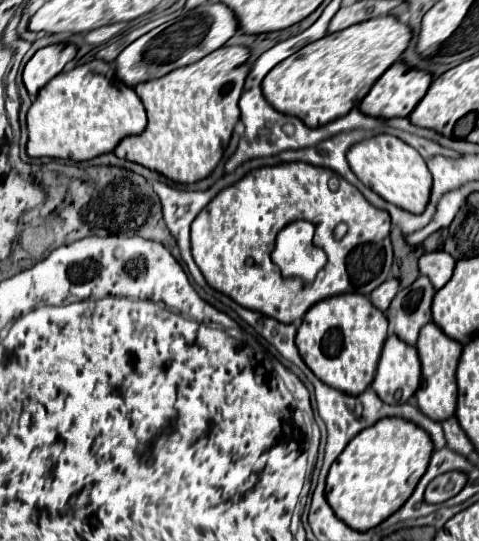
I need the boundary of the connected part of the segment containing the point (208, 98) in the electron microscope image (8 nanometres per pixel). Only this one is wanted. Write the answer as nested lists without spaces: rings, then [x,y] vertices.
[[[221,47],[201,63],[181,67],[165,79],[135,87],[147,113],[147,127],[141,135],[127,137],[115,147],[115,155],[139,163],[167,179],[183,185],[197,183],[213,173],[229,145],[235,123],[239,121],[239,97],[249,73],[247,47]]]

